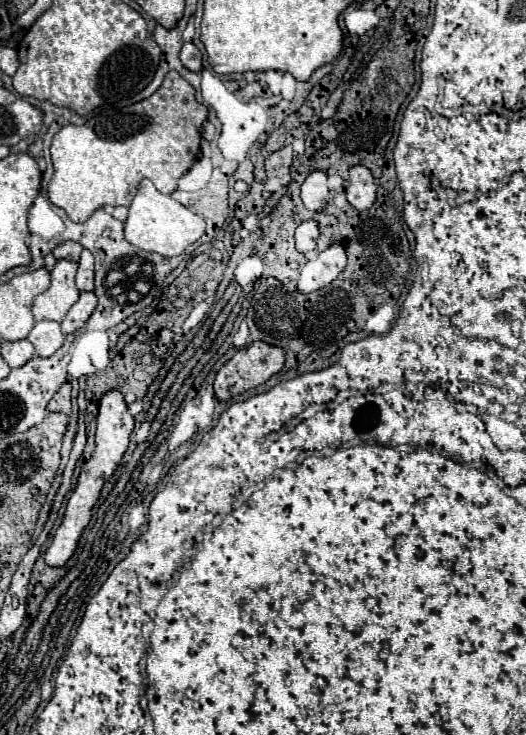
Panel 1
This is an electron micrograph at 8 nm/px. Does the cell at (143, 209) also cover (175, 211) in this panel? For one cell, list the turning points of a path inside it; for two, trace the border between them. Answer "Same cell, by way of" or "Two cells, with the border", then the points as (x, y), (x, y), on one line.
Same cell, by way of (158, 214)

